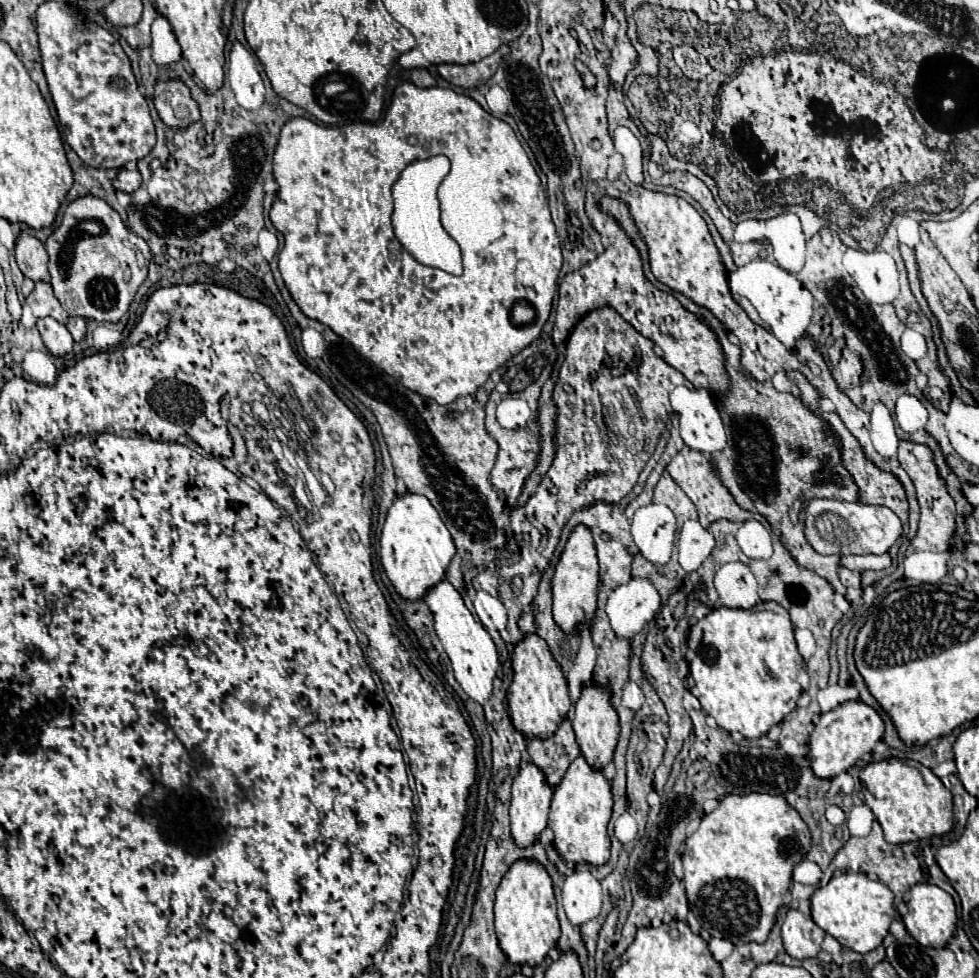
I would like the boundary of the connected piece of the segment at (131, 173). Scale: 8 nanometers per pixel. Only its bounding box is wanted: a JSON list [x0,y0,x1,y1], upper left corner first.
[113,169,141,193]

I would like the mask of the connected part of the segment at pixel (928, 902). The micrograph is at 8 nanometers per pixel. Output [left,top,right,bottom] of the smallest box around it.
[903,883,957,947]

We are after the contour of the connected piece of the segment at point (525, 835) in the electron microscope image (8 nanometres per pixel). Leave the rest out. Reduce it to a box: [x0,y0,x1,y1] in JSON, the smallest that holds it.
[511,763,553,847]

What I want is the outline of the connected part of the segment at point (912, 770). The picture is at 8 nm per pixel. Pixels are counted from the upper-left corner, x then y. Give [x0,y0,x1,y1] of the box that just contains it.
[859,759,953,845]

